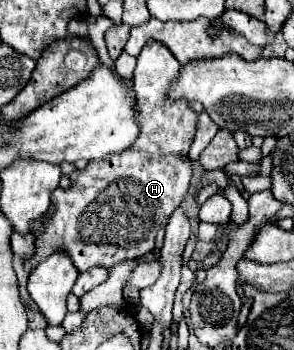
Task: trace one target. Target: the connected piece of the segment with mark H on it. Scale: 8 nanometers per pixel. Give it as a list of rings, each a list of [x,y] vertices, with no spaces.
[[[148,42],[134,70],[134,110],[140,128],[136,142],[132,148],[106,160],[88,162],[84,170],[74,170],[70,188],[54,190],[52,204],[56,204],[56,212],[46,228],[38,220],[34,228],[38,236],[36,254],[24,262],[26,270],[32,270],[58,248],[70,254],[78,272],[88,272],[94,266],[112,266],[154,250],[158,228],[168,224],[172,212],[188,194],[192,178],[188,150],[196,134],[196,112],[188,108],[186,100],[166,100],[166,86],[178,76],[178,70],[180,64],[166,46]]]

